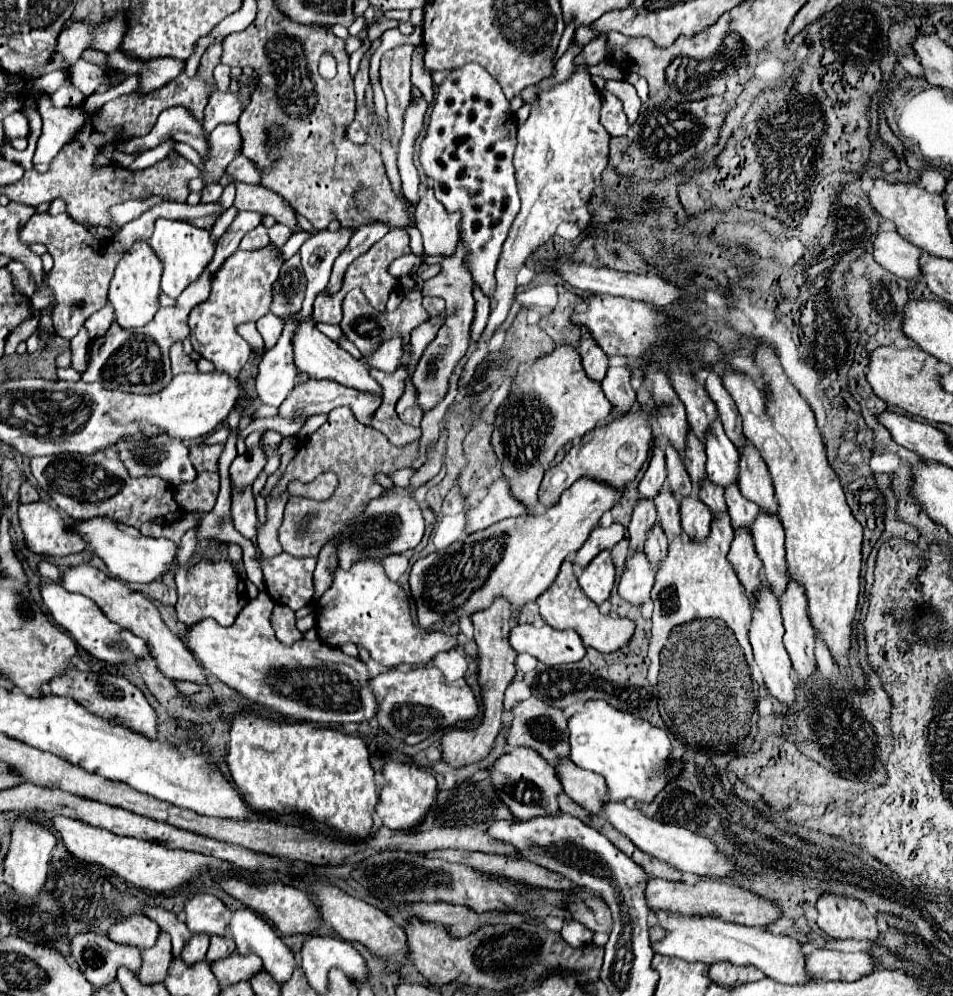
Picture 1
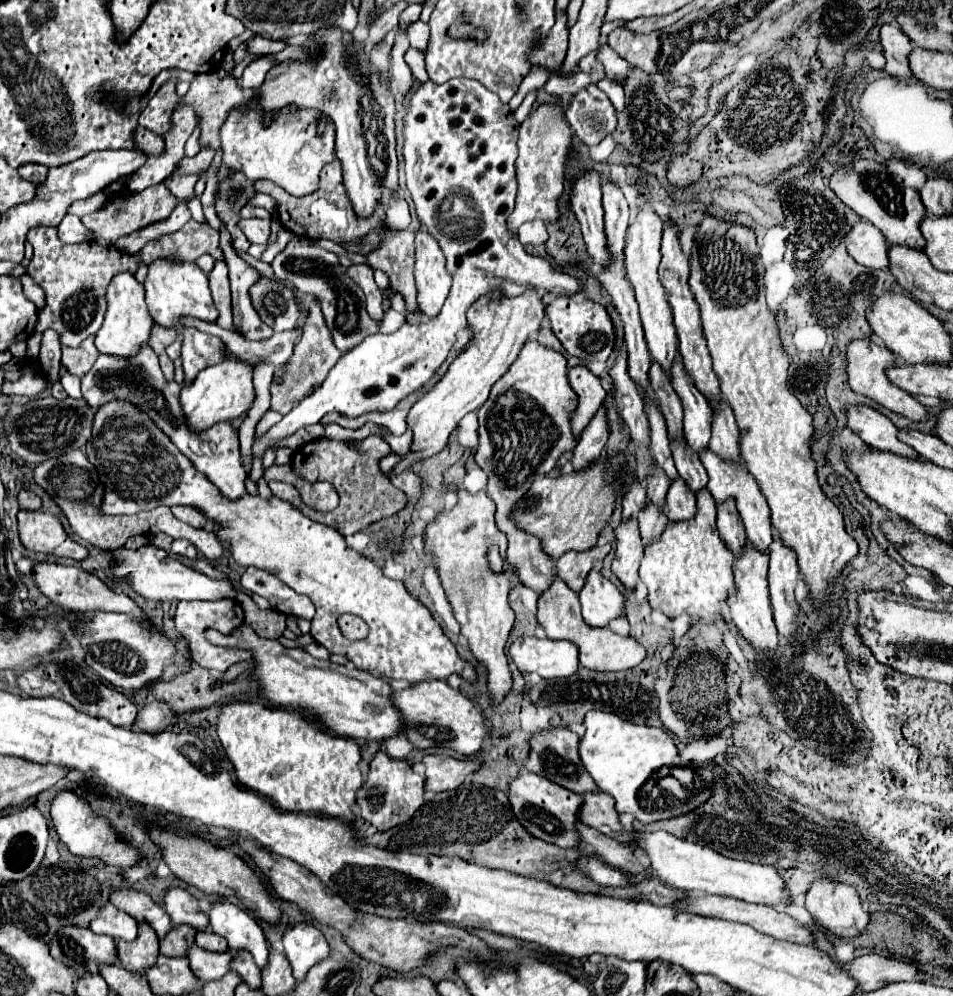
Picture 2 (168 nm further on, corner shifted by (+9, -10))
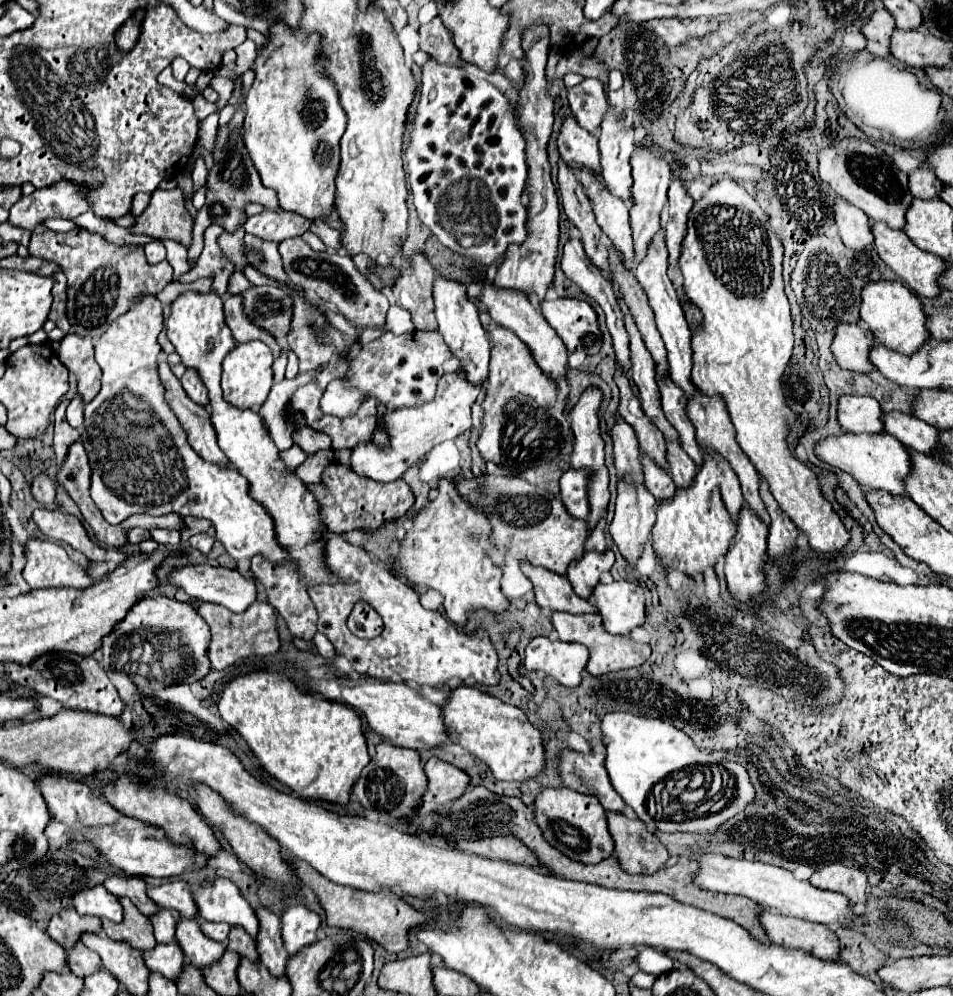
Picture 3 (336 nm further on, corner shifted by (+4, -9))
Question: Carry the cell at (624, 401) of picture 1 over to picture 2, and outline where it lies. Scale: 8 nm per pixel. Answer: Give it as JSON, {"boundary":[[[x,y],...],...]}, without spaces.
{"boundary":[[[602,404],[592,422],[584,428],[578,446],[574,448],[574,458],[572,458],[574,470],[582,470],[586,464],[600,458],[608,436],[610,436],[610,422],[606,416],[606,404]]]}

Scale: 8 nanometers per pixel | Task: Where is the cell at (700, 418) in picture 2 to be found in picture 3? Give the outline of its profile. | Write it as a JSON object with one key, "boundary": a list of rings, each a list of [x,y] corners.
{"boundary":[[[661,231],[657,233],[657,237],[653,237],[653,241],[649,243],[647,255],[635,267],[635,277],[637,277],[641,289],[647,295],[647,301],[649,301],[653,313],[655,313],[657,329],[659,329],[663,341],[665,341],[671,379],[685,391],[687,397],[691,397],[693,395],[693,383],[691,383],[691,365],[693,365],[691,363],[691,333],[689,333],[689,323],[687,323],[685,313],[681,309],[677,291],[669,283],[669,277],[667,277],[667,249],[665,249],[665,237],[663,237]]]}

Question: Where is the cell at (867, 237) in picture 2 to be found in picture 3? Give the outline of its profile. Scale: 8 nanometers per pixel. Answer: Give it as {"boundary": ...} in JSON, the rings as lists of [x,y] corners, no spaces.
{"boundary":[[[837,199],[833,205],[833,215],[839,235],[847,247],[861,251],[873,245],[871,221],[859,207],[853,207],[845,199]]]}

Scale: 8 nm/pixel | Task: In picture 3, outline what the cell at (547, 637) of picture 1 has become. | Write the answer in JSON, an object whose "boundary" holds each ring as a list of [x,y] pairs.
{"boundary":[[[535,637],[525,649],[525,667],[531,671],[543,671],[561,685],[577,687],[587,665],[587,657],[589,653],[585,645]]]}

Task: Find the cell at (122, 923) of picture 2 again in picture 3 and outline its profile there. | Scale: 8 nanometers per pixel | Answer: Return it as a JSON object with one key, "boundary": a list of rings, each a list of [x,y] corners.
{"boundary":[[[95,885],[91,889],[83,889],[73,895],[73,907],[81,915],[95,915],[95,917],[105,917],[115,923],[123,921],[123,909],[103,885]]]}

